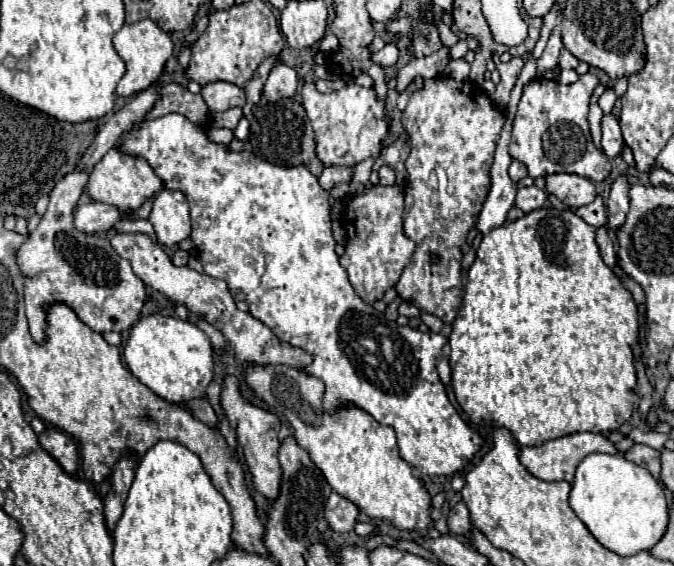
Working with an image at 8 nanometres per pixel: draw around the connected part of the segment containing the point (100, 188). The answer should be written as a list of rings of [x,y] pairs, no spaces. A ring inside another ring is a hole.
[[[111,148],[105,158],[93,168],[93,172],[89,174],[89,184],[87,184],[89,196],[95,202],[103,202],[103,204],[111,204],[115,208],[119,208],[121,212],[127,210],[137,210],[141,208],[141,204],[149,198],[153,198],[155,194],[159,194],[163,190],[161,180],[155,176],[153,168],[147,164],[145,158],[135,158],[129,154],[119,152],[119,148]]]

